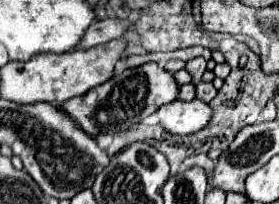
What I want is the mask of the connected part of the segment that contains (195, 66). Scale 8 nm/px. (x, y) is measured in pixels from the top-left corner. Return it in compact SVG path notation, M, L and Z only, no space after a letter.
M193 57L191 61L187 61L187 71L193 75L193 81L199 81L205 69L207 69L207 61L203 57Z

